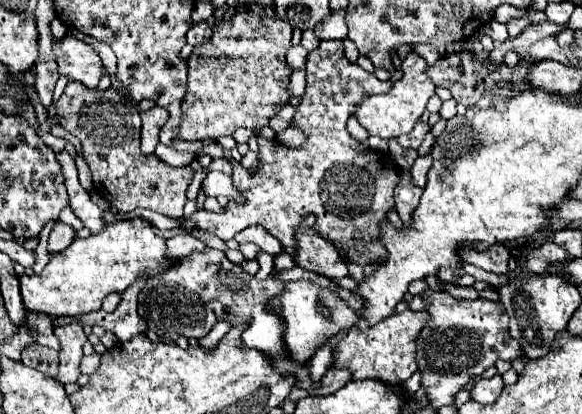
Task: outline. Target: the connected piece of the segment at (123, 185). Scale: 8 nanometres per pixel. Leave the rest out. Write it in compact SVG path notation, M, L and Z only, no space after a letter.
M71 81L65 87L63 97L57 101L57 117L61 127L81 141L95 191L117 211L129 213L133 209L151 209L175 219L183 215L187 203L185 189L195 171L191 165L171 167L155 155L141 153L141 119L135 103L125 101L115 89L87 89L85 85L79 85L79 81Z

